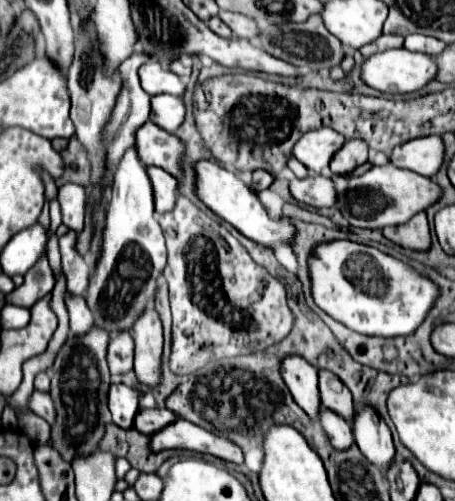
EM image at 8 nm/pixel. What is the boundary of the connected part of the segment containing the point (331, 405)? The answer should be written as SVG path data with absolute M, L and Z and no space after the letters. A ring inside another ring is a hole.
M319 370L319 398L325 408L341 414L345 420L353 420L355 406L351 400L351 392L329 370Z

